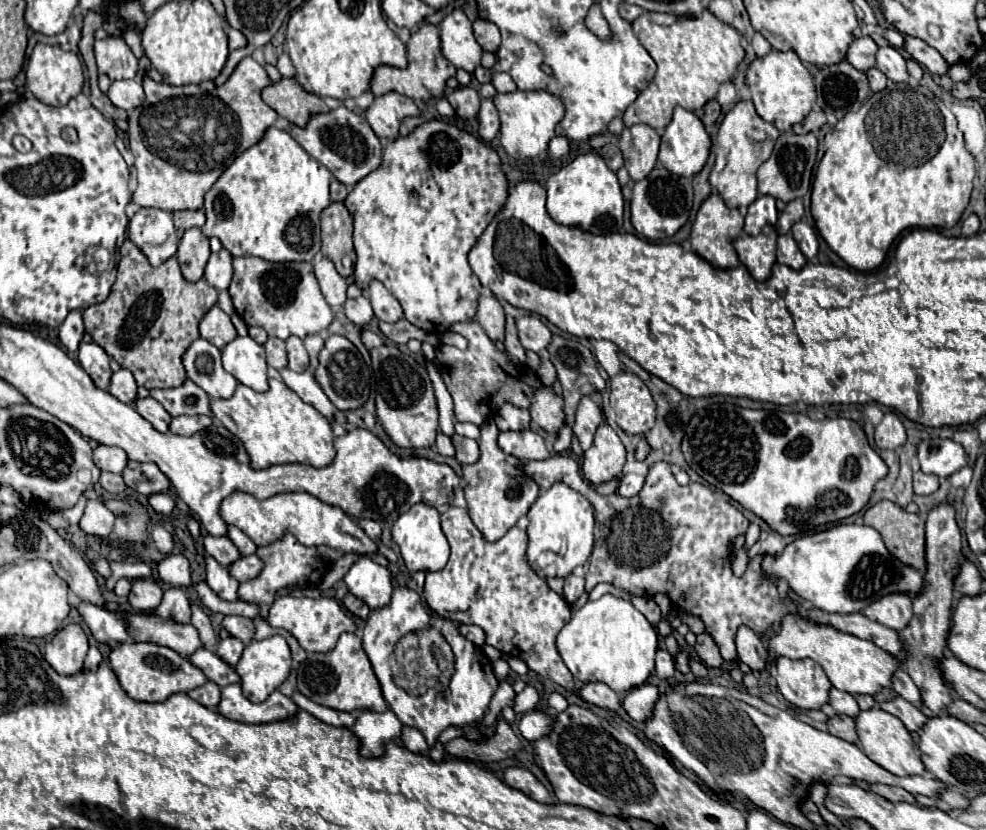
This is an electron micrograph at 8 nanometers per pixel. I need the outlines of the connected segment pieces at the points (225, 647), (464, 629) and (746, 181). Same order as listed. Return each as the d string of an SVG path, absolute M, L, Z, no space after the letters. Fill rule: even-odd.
M227 636L227 638L223 638L223 640L219 642L219 650L217 650L217 654L219 654L227 664L235 666L235 664L239 662L239 658L241 658L243 648L245 648L245 644L243 644L239 638L235 638L235 636Z
M459 624L457 630L459 630L469 642L473 642L475 646L481 646L481 644L485 642L485 640L483 640L483 630L479 630L479 626L475 626L475 624Z
M737 102L723 118L717 132L717 158L711 170L709 182L723 196L727 206L741 208L749 206L757 198L757 168L771 156L773 144L779 138L779 130L763 122L753 108L753 102Z

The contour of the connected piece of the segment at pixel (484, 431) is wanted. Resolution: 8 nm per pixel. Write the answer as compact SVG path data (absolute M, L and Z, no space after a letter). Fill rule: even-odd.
M493 418L485 420L481 424L481 438L479 438L479 450L481 456L475 464L463 466L463 480L467 482L465 486L465 500L467 500L467 510L477 526L477 530L483 534L483 540L495 542L499 540L515 522L527 514L529 506L535 502L539 486L519 468L521 460L503 454L497 446L497 424Z

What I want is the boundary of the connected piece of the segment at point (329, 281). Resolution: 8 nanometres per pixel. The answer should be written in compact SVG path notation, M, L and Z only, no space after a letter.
M317 254L313 258L313 268L315 268L315 276L317 276L317 282L321 286L321 292L327 300L327 304L331 308L335 306L343 306L347 296L345 296L345 290L347 290L347 282L337 274L333 262L321 254Z

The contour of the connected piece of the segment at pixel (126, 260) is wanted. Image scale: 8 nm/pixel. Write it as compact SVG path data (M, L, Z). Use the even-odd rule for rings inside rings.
M125 240L119 248L117 278L107 300L83 310L85 330L93 336L121 368L133 372L141 388L175 388L185 382L181 356L199 338L199 320L217 302L217 290L205 280L187 282L181 276L177 258L169 258L163 266L153 268L143 252Z

